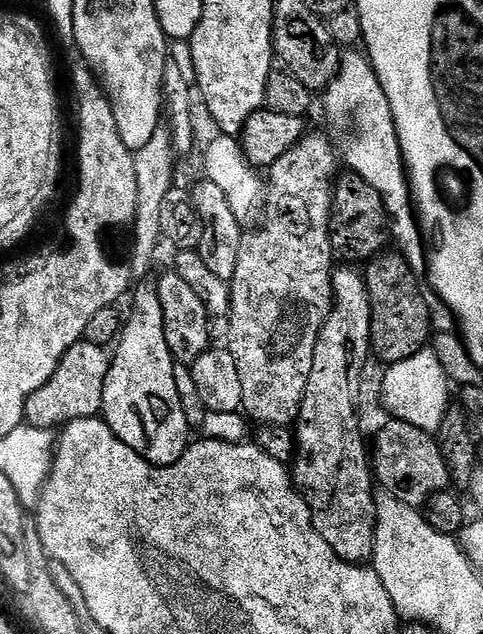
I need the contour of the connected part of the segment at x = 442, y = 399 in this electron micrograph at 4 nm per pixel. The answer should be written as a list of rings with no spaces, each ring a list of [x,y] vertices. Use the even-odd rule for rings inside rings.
[[[432,351],[415,353],[410,359],[402,359],[399,363],[391,366],[390,373],[386,376],[380,387],[380,403],[389,412],[388,415],[397,421],[410,423],[410,427],[418,427],[423,433],[439,434],[439,429],[444,425],[444,416],[448,413],[448,387],[450,380],[442,364]]]

